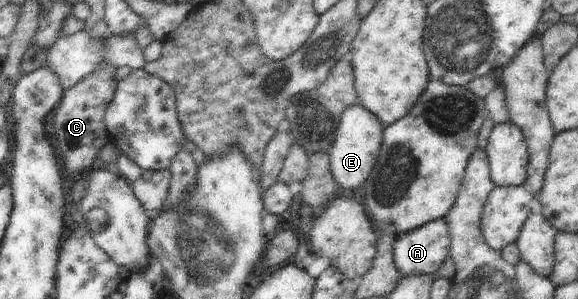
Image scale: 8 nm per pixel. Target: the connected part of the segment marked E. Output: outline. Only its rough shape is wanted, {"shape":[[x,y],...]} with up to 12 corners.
{"shape":[[359,103],[344,111],[329,153],[339,187],[368,181],[383,124]]}

